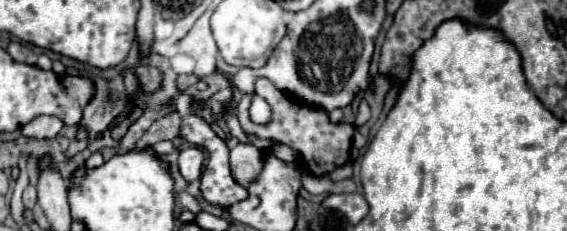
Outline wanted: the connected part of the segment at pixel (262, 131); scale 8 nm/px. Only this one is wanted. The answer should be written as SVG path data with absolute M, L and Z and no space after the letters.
M258 79L256 81L256 95L260 95L268 101L268 105L272 107L272 119L270 119L268 125L252 123L250 117L246 117L248 115L248 105L250 105L250 95L244 95L242 101L236 105L236 113L238 113L238 119L240 119L240 125L242 125L244 133L256 135L260 139L274 139L274 141L280 141L280 143L296 149L302 155L304 167L314 171L314 175L326 175L330 169L336 169L336 167L340 167L348 161L350 147L352 147L352 135L354 135L352 125L332 123L326 113L322 113L320 109L312 109L308 105L302 105L302 103L294 101L284 91L276 89L268 79Z

